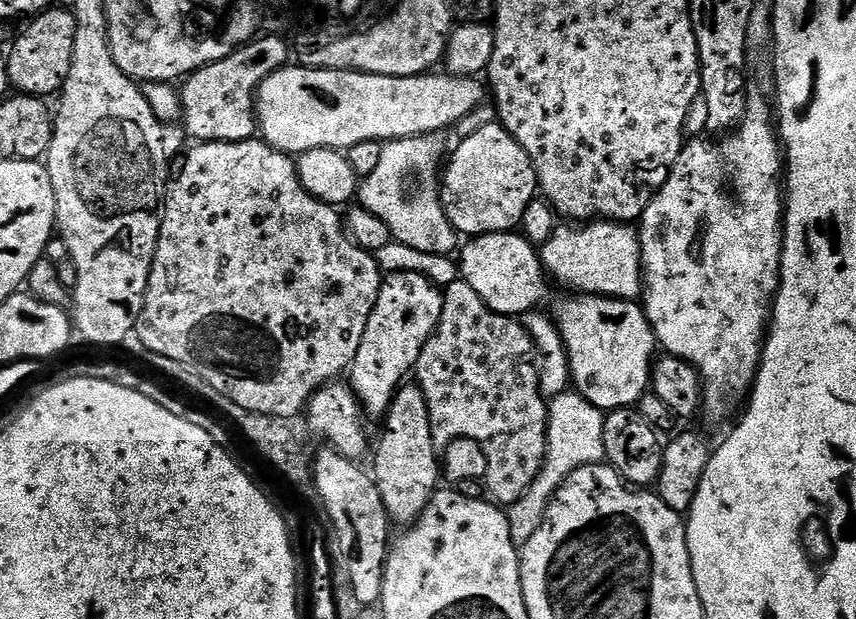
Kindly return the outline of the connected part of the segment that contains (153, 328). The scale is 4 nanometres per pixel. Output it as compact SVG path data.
M253 138L251 140L243 140L242 142L218 142L217 140L209 140L207 142L196 142L191 145L193 148L177 162L171 165L170 175L166 180L164 189L164 198L162 201L162 215L160 218L160 237L156 243L156 253L152 259L152 269L150 270L150 278L148 279L148 289L144 295L144 309L140 315L138 325L138 337L140 336L140 344L144 347L145 353L153 352L154 354L162 354L162 358L174 358L174 362L182 362L186 366L190 366L200 377L210 386L214 386L217 397L223 398L229 404L237 404L242 406L242 410L254 410L254 414L270 414L274 418L282 418L291 421L292 416L296 416L307 409L308 404L312 401L312 395L315 394L325 384L331 384L337 378L351 369L354 358L358 354L358 346L362 346L362 334L366 334L366 322L370 322L370 314L374 310L374 306L378 302L378 294L380 293L380 285L382 283L382 269L379 259L373 253L366 251L365 248L359 248L355 240L348 235L346 231L345 221L339 216L337 209L330 204L323 204L321 200L315 200L306 189L302 186L302 182L298 178L298 170L296 169L295 159L287 152L279 152L276 148L265 144L263 139Z

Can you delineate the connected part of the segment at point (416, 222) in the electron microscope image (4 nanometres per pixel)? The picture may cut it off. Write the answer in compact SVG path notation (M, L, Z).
M432 132L429 136L387 141L374 174L363 177L358 189L359 207L382 218L382 222L386 222L386 226L392 231L395 243L414 246L414 250L439 256L457 251L458 235L450 213L440 201L442 165L450 148L444 138L441 133Z

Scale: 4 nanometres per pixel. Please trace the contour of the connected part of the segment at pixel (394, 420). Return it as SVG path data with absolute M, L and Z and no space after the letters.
M408 382L401 387L382 424L384 433L380 436L380 445L374 448L374 479L382 494L389 521L393 525L411 526L424 513L433 494L438 491L439 484L436 483L442 480L442 464L430 430L430 410L419 384Z

